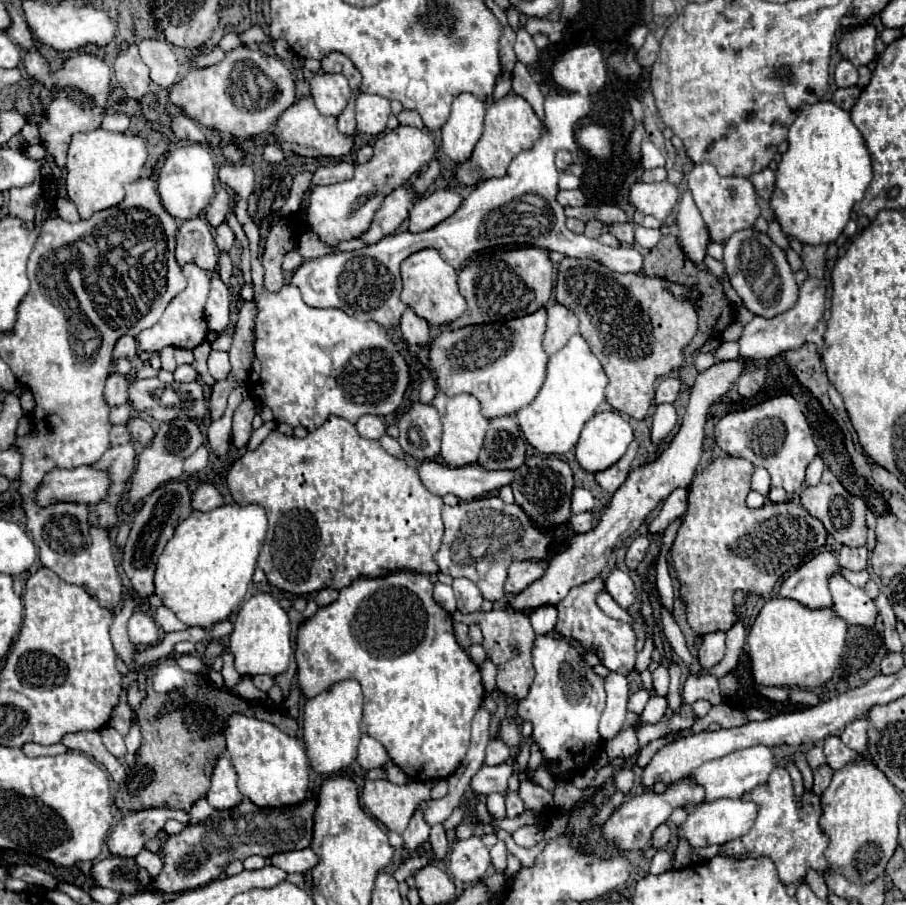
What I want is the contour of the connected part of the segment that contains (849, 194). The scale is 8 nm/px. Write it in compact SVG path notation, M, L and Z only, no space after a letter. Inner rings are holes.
M832 101L804 105L802 113L790 127L788 151L782 155L782 161L776 169L776 187L770 199L770 207L786 235L794 237L802 245L828 245L842 235L850 219L852 207L866 193L870 179L872 179L870 155L866 151L860 131L850 121L850 113L836 107Z

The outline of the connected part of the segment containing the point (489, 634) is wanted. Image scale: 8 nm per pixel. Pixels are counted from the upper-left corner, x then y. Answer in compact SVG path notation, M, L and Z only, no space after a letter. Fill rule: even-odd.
M492 609L490 613L478 611L472 615L464 615L464 613L456 611L456 613L452 613L452 619L462 621L466 625L480 623L482 633L484 633L482 645L488 651L490 659L498 667L498 677L496 677L498 689L504 695L514 697L516 701L524 699L528 695L528 689L532 683L532 647L534 647L534 639L536 639L528 615L518 613L518 611L510 611L510 609L498 609L498 611Z

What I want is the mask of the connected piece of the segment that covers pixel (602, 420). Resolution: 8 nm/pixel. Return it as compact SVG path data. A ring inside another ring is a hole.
M614 411L596 413L582 429L576 445L576 459L582 469L590 473L606 471L618 463L632 439L632 427L622 415Z

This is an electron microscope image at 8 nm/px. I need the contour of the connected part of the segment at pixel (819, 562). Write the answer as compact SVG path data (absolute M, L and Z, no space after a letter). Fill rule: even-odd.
M820 553L792 573L780 587L780 595L794 599L808 609L832 609L832 595L828 581L840 573L838 559L832 553Z

